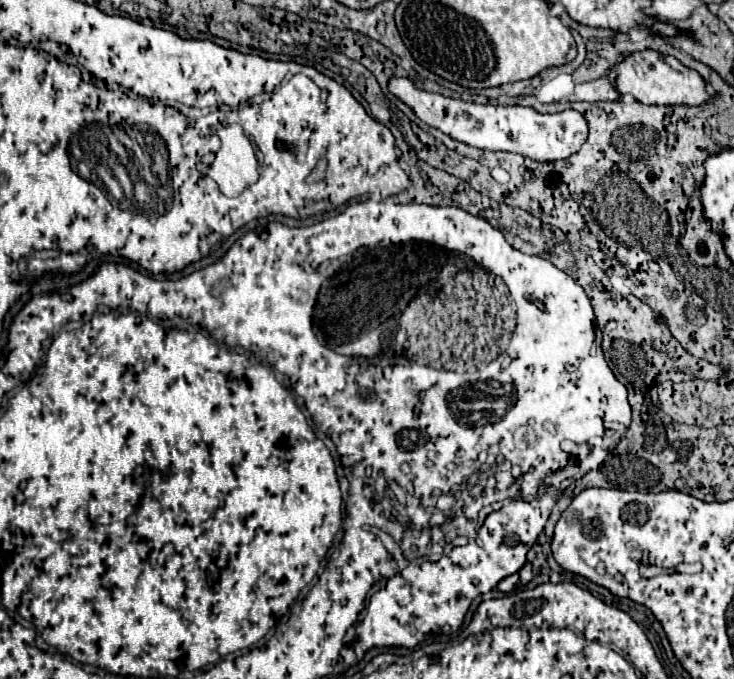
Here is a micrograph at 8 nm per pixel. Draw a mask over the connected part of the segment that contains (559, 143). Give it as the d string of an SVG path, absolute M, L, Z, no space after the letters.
M395 76L389 80L389 92L403 104L407 104L427 126L441 130L453 140L483 150L505 150L533 158L537 162L555 162L575 154L587 140L587 120L575 110L541 114L531 106L493 106L463 102L457 98L445 98L435 92L425 92L417 88L409 78Z

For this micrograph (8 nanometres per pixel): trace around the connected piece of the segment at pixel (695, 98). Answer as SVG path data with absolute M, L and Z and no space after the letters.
M643 50L643 52L635 52L631 56L627 56L627 60L615 64L615 68L611 68L615 72L615 78L611 80L613 88L623 96L623 94L631 94L635 96L635 100L643 102L643 104L687 104L687 106L699 106L711 100L711 94L707 94L705 90L705 82L703 78L683 66L677 58L673 56L663 56L661 52L655 50Z

